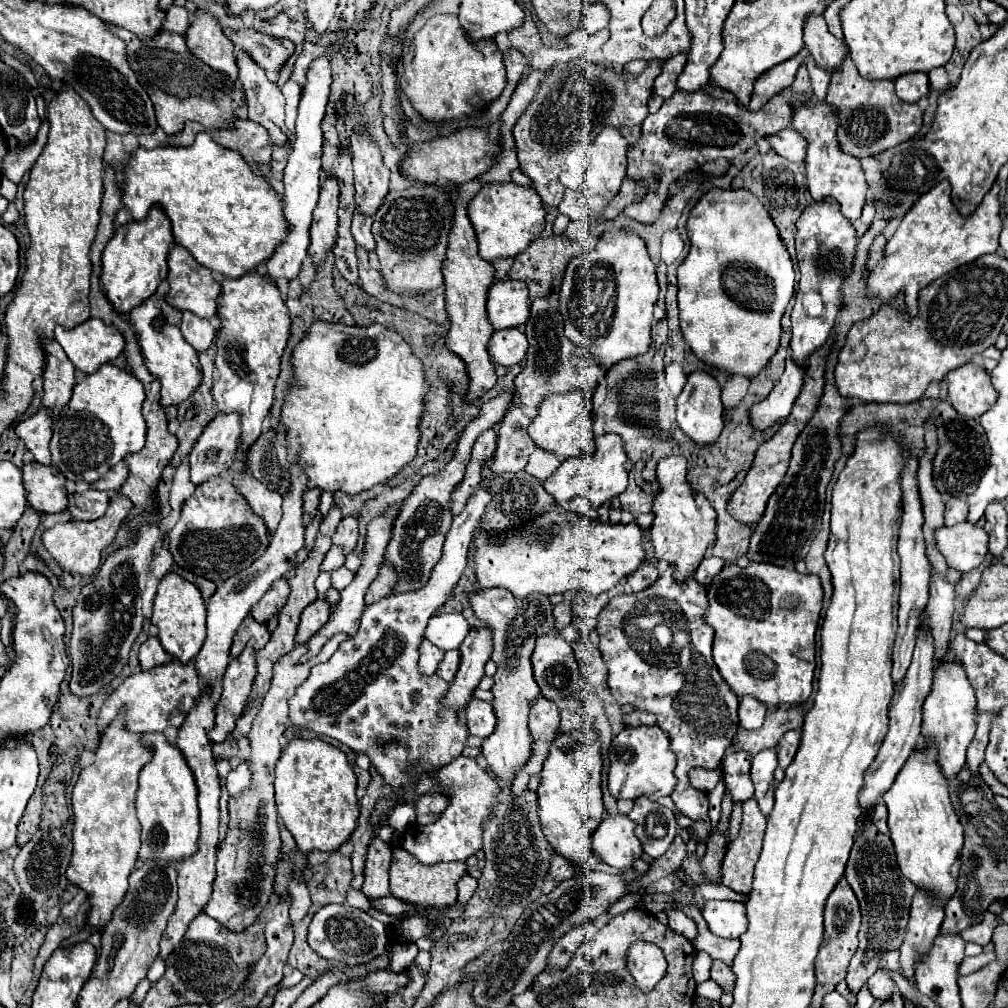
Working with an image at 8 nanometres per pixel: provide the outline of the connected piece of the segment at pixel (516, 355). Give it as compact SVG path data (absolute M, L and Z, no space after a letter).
M508 328L502 332L494 332L488 342L488 354L494 364L514 366L518 364L528 350L528 340L524 332L518 328Z

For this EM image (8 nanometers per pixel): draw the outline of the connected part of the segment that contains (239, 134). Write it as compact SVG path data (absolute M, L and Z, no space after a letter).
M236 120L232 130L208 130L216 144L238 152L246 162L270 162L272 144L266 128L252 120Z

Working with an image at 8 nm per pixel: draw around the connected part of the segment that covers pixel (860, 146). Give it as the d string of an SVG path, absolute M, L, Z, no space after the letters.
M846 58L840 70L832 74L826 102L838 114L836 136L842 152L858 156L858 160L866 156L876 156L886 148L894 148L896 144L912 138L922 126L922 110L918 108L918 104L898 100L894 92L894 82L890 80L862 78L850 58Z

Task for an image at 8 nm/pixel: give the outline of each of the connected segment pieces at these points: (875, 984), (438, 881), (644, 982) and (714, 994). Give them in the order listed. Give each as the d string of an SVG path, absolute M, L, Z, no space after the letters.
M878 970L874 976L868 978L866 988L870 990L870 994L876 1000L888 1000L888 996L890 996L890 992L894 988L894 980L884 970Z
M394 848L388 874L390 874L390 892L396 898L424 906L450 906L456 902L458 896L456 882L466 874L466 862L438 862L426 866L410 858L404 848Z
M636 942L628 948L626 968L642 992L650 992L666 974L664 952L650 942Z
M706 980L706 982L698 984L698 986L696 986L696 992L698 992L700 996L712 998L712 1000L718 1000L718 998L722 996L722 990L720 990L720 988L716 986L716 982L712 982L712 980Z

